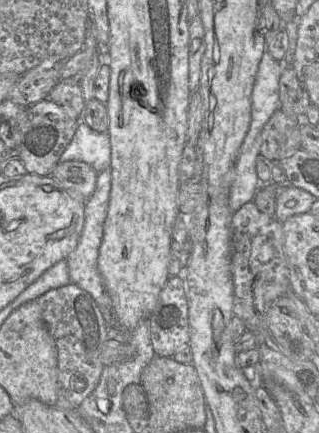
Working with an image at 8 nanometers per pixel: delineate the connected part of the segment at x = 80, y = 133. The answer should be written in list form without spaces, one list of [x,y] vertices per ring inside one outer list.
[[[80,121],[71,142],[60,157],[60,162],[67,161],[85,162],[97,173],[109,168],[111,144],[108,133],[96,132]]]

